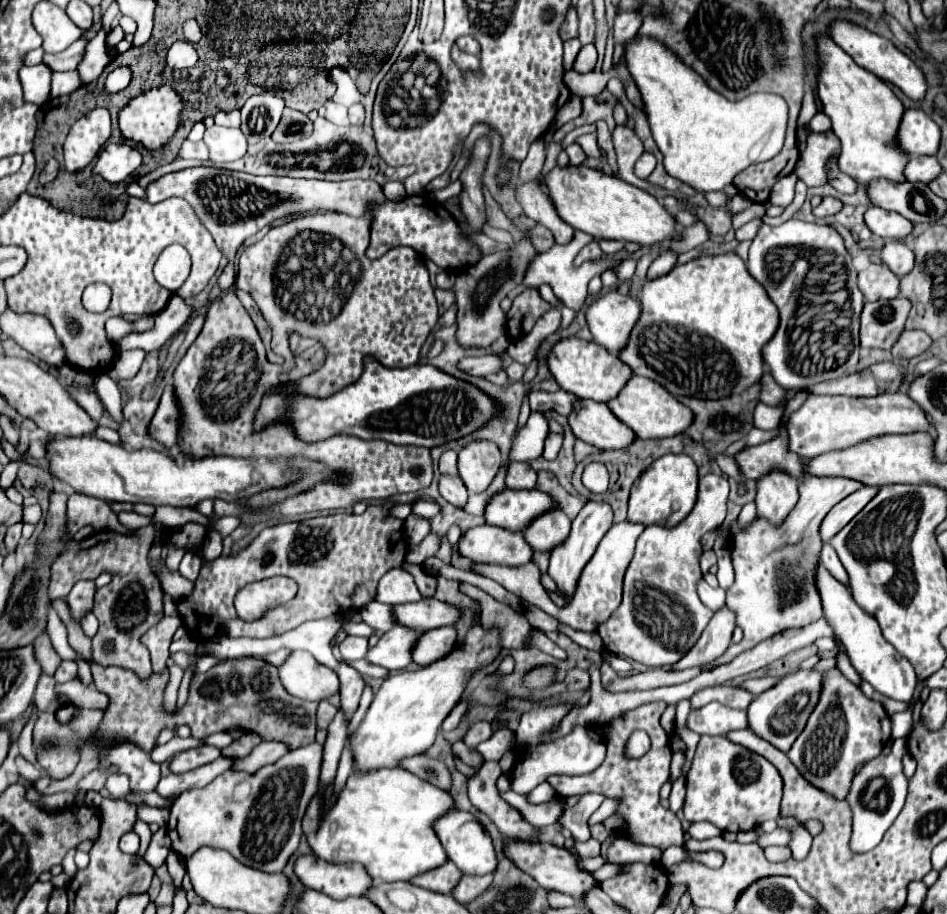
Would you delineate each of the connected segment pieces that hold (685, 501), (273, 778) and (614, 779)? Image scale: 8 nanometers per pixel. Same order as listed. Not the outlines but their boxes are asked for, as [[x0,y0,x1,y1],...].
[[627,453,697,527],[167,743,323,873],[547,701,684,851]]

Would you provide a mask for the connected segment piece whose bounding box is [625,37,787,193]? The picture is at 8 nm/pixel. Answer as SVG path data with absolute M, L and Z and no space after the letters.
M633 37L625 43L625 61L631 77L643 99L643 111L647 115L651 135L663 153L665 171L687 183L699 193L721 191L731 185L733 177L749 165L769 161L775 157L785 139L787 127L787 103L783 97L775 93L753 93L741 101L729 101L711 87L707 87L705 79L699 77L691 67L687 67L669 47L659 43L653 37Z

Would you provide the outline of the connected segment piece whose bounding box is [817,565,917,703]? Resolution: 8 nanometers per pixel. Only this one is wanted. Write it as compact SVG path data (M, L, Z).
M819 565L817 569L817 589L823 601L823 609L825 609L825 617L829 621L829 625L833 627L833 631L839 635L841 643L845 645L847 657L851 661L851 665L857 669L857 673L873 685L875 691L897 699L897 701L905 701L909 703L917 685L917 677L915 671L911 667L911 663L907 659L903 659L903 655L899 655L899 651L895 651L895 647L883 639L879 623L873 615L865 613L853 599L851 591L841 585L839 581L835 581L829 571Z

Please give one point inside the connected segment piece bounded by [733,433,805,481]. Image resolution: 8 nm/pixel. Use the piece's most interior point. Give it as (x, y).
(753, 462)

